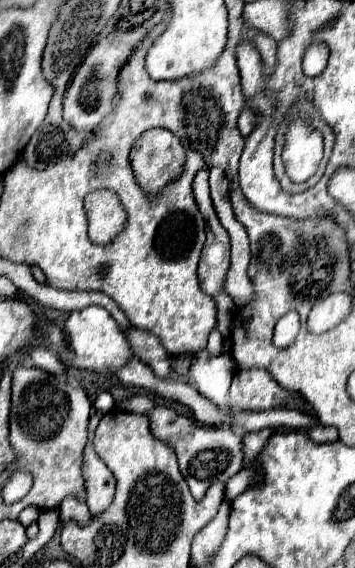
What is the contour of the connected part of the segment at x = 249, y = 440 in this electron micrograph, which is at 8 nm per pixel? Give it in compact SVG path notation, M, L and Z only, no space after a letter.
M270 428L244 434L244 452L246 452L246 462L244 464L250 464L250 460L254 460L264 450L264 446L266 446L266 442L272 434L274 434L274 430L270 430Z

